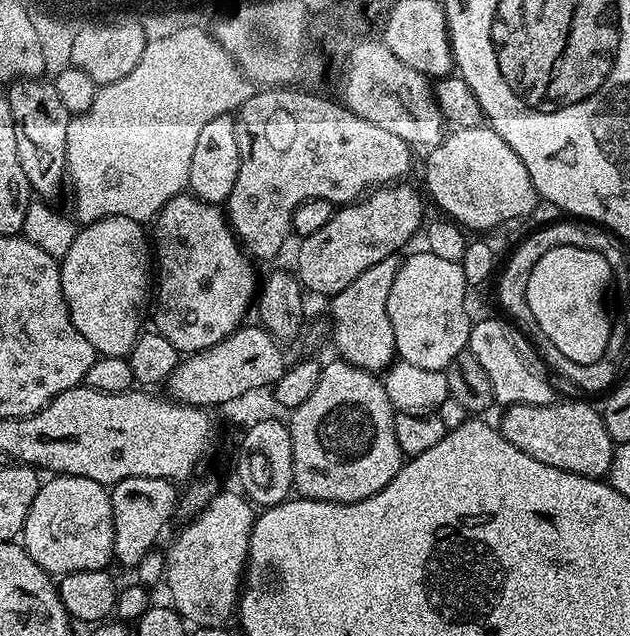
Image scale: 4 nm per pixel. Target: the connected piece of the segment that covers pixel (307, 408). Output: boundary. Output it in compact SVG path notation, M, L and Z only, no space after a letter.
M334 360L319 371L313 396L290 411L293 440L293 490L298 497L318 502L360 502L385 488L402 468L405 456L393 432L397 413L386 395L384 383L370 370L362 370L342 360Z

